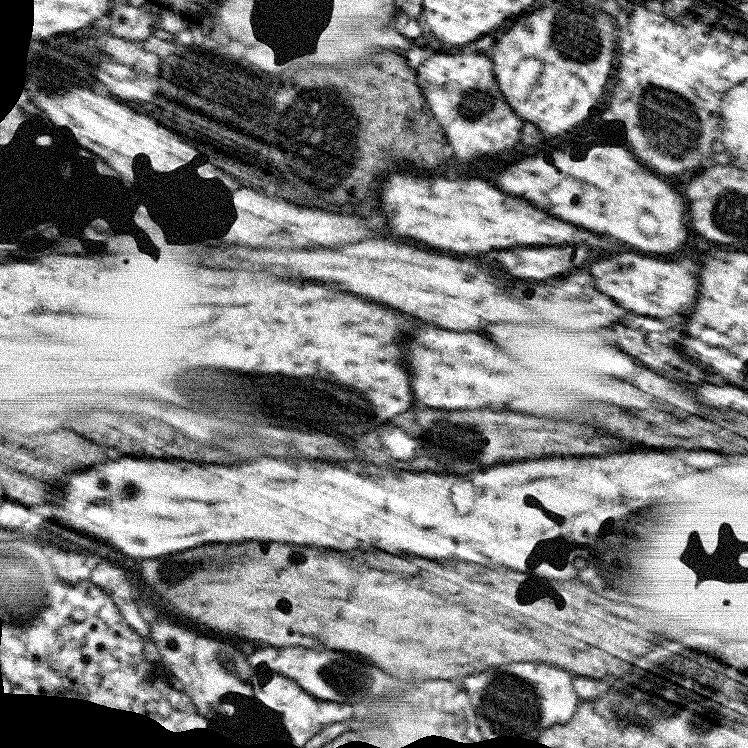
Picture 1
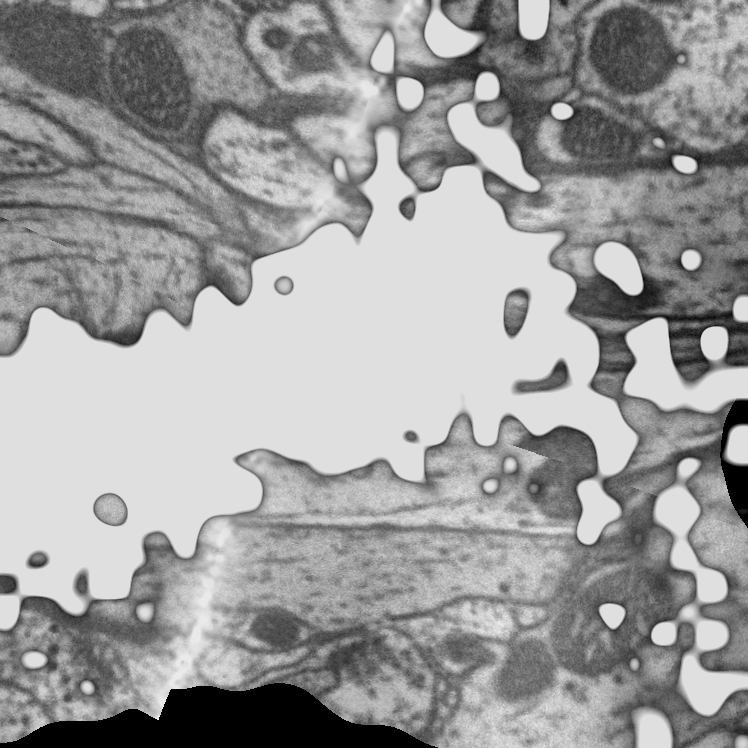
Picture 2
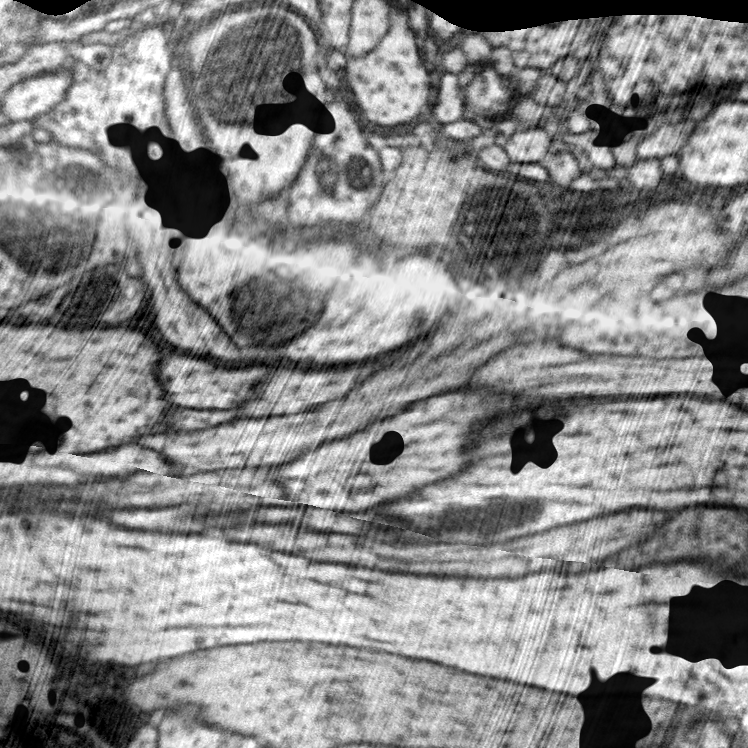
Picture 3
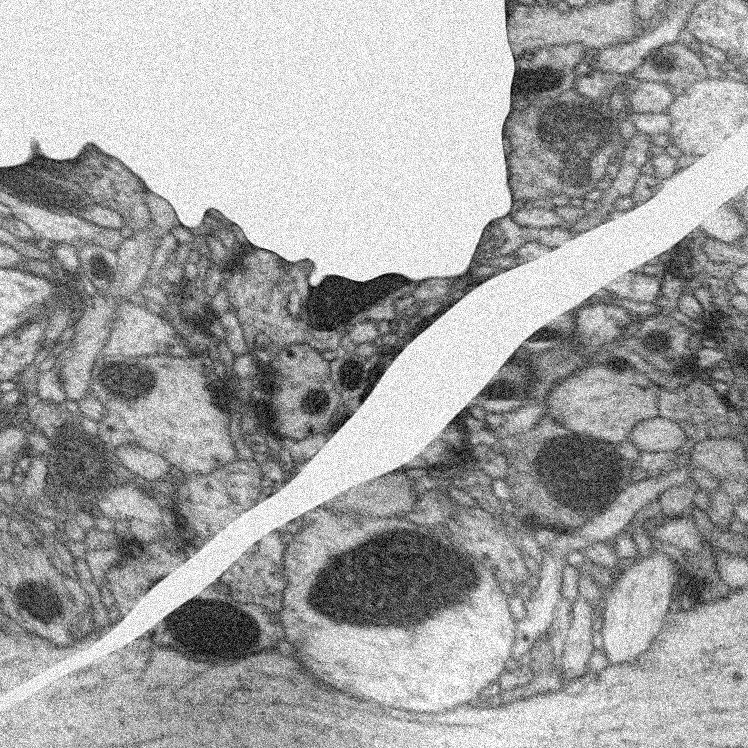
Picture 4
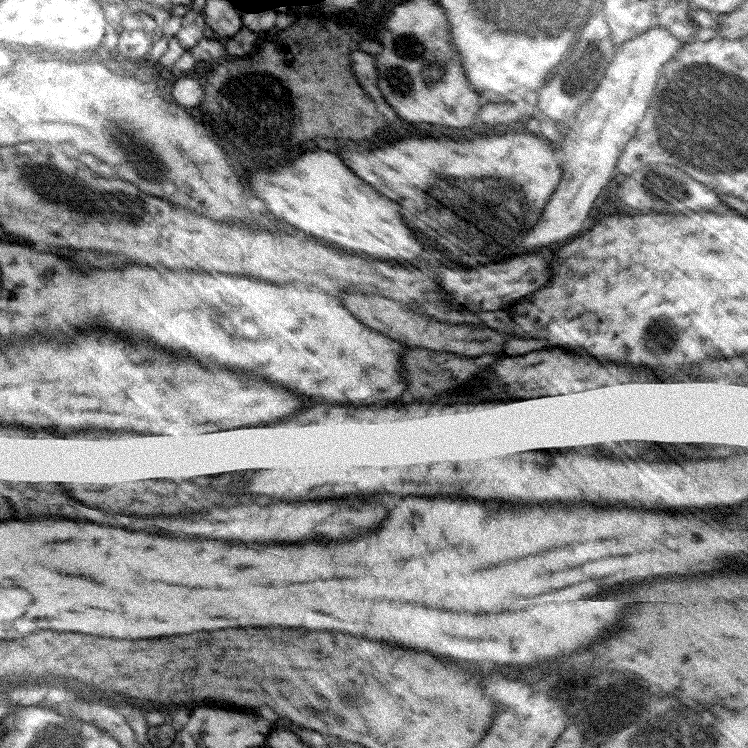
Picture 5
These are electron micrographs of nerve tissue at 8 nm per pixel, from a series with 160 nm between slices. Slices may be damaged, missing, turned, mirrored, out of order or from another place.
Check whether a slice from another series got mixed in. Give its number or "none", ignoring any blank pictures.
4

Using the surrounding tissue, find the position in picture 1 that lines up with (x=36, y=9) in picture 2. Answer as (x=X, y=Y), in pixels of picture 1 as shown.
(x=210, y=46)

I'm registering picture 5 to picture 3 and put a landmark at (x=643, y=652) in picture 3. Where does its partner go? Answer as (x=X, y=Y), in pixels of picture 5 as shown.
(x=99, y=600)

